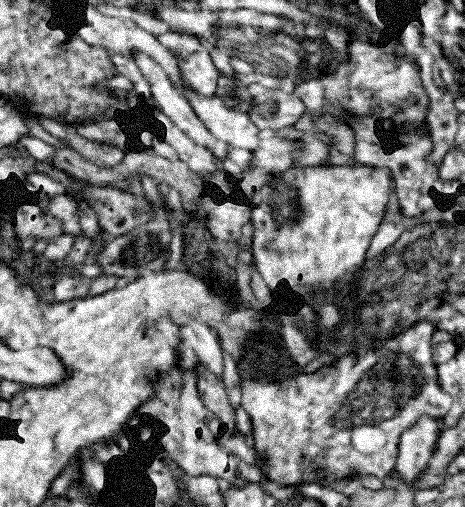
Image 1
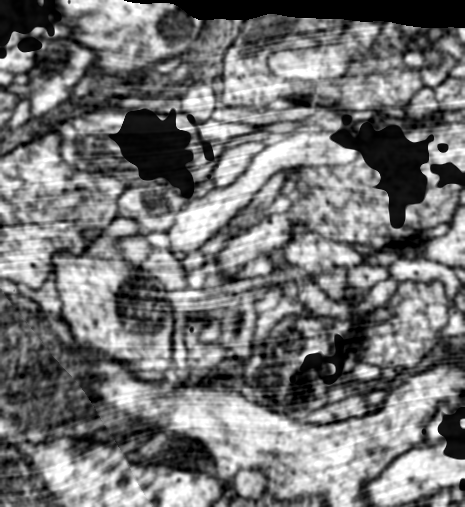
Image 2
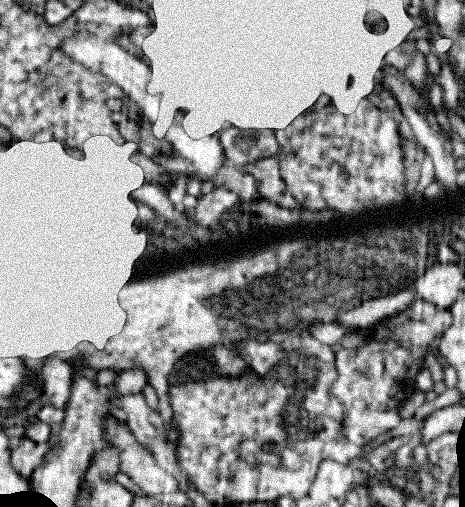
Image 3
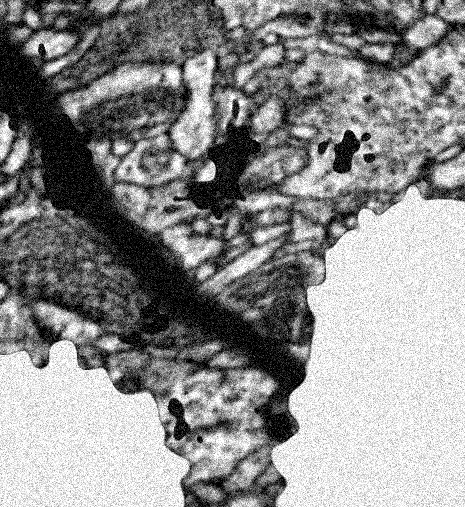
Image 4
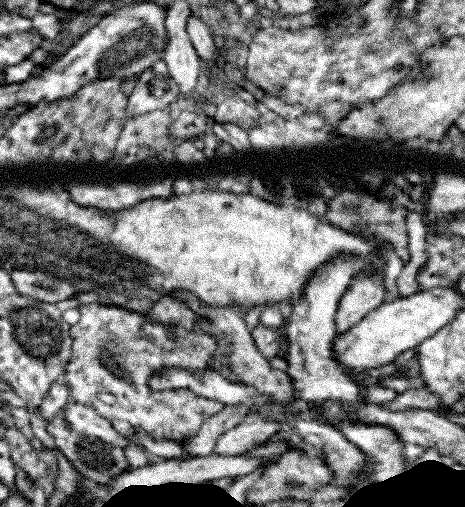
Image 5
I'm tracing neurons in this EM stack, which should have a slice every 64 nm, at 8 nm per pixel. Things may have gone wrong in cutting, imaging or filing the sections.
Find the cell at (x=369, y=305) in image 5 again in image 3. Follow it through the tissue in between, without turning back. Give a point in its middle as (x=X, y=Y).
(x=56, y=379)

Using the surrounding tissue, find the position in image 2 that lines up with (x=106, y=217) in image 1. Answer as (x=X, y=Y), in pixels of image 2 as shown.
(x=328, y=347)

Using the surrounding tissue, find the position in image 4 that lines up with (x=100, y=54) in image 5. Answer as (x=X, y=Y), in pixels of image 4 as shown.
(x=97, y=108)

